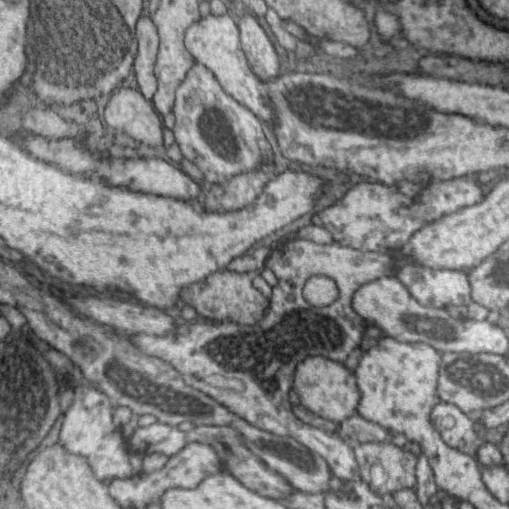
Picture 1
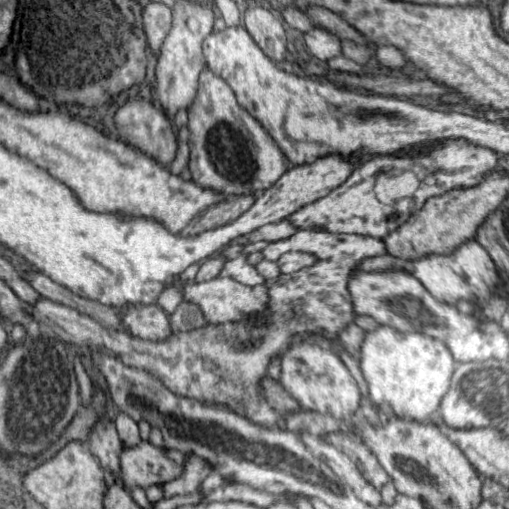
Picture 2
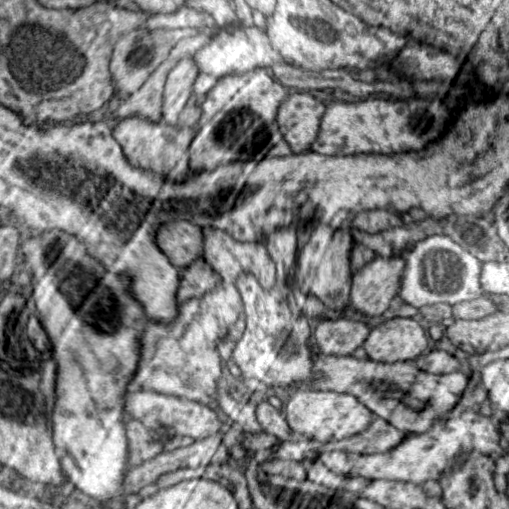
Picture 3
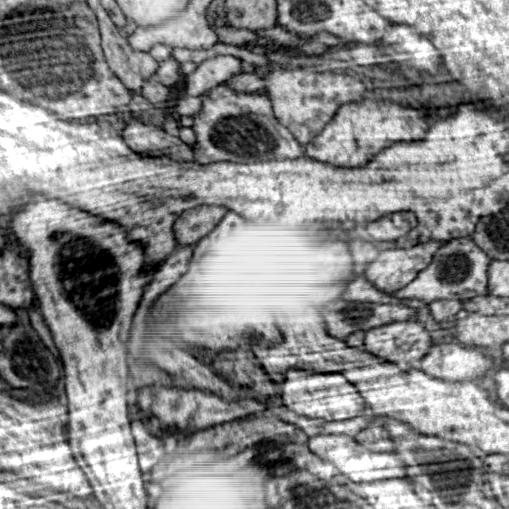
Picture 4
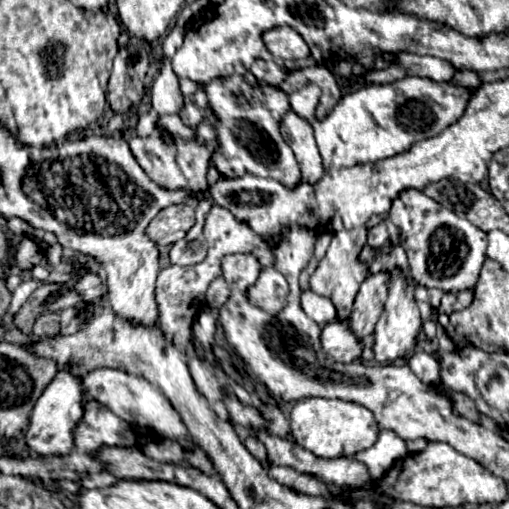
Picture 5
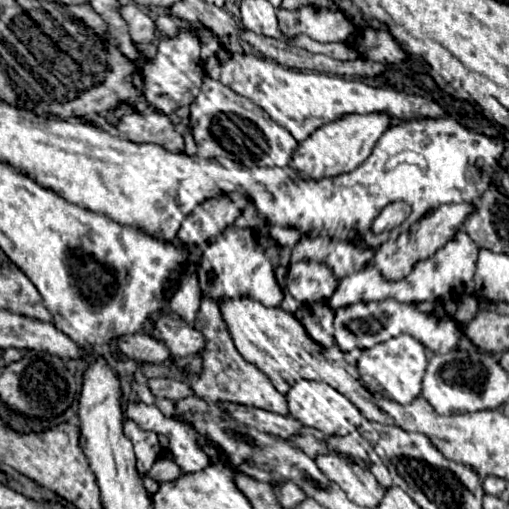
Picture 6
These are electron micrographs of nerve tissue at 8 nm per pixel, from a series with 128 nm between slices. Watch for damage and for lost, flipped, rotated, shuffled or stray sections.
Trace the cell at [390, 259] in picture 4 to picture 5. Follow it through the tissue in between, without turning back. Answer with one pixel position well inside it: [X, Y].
[370, 300]

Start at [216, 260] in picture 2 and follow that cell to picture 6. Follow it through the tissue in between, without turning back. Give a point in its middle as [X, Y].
[227, 377]

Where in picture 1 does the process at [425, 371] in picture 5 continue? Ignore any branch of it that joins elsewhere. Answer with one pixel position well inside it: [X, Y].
[476, 382]

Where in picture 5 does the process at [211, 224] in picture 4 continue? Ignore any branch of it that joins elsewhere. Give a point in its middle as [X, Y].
[169, 226]

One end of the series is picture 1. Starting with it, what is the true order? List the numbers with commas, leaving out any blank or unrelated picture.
1, 2, 6, 4, 3, 5

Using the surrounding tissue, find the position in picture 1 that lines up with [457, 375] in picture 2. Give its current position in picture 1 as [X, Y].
[446, 361]

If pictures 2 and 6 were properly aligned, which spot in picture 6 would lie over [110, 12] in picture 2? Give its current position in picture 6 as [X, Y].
[95, 32]

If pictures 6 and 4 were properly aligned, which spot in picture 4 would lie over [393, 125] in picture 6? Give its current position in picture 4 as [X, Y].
[409, 138]

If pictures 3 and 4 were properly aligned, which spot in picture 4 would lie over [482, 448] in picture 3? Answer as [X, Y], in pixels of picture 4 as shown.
[461, 454]

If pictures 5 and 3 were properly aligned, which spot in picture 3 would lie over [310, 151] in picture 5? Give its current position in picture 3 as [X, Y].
[306, 140]

